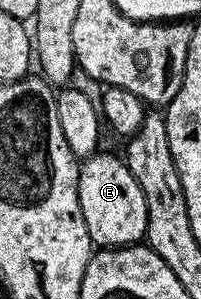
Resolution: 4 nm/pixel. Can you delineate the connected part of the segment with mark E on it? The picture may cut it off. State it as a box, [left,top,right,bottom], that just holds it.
[78,152,146,248]

